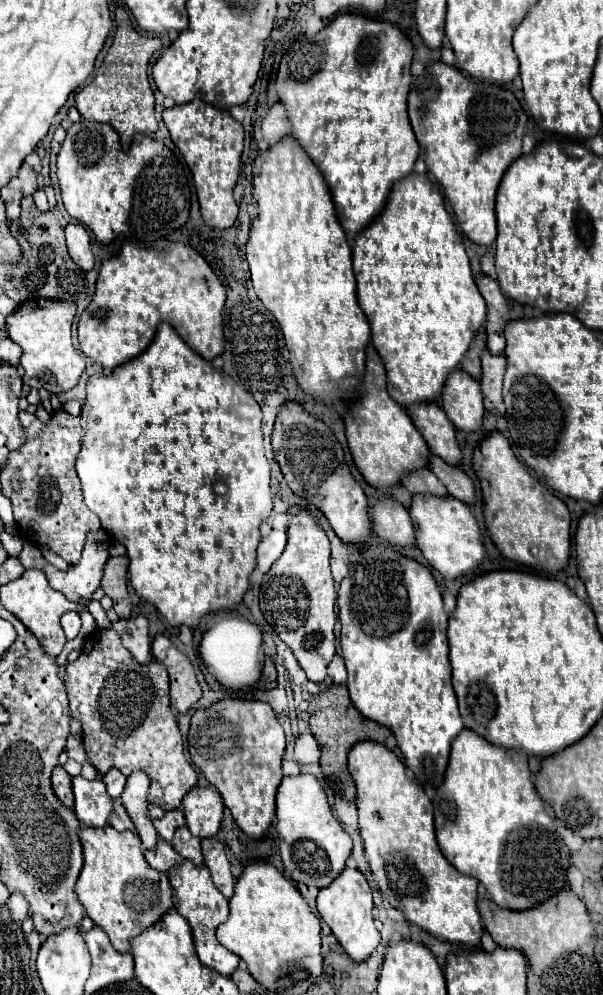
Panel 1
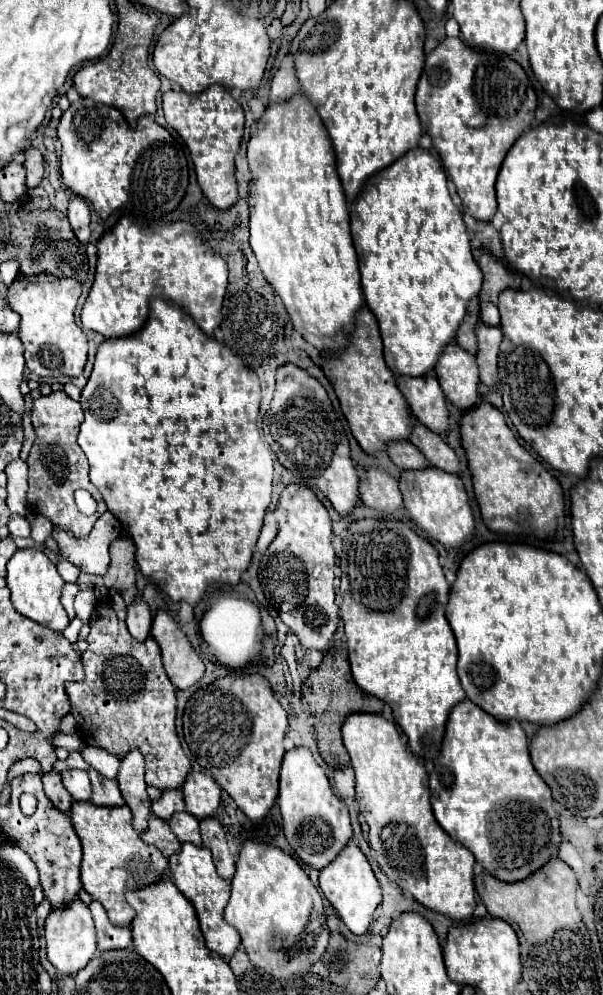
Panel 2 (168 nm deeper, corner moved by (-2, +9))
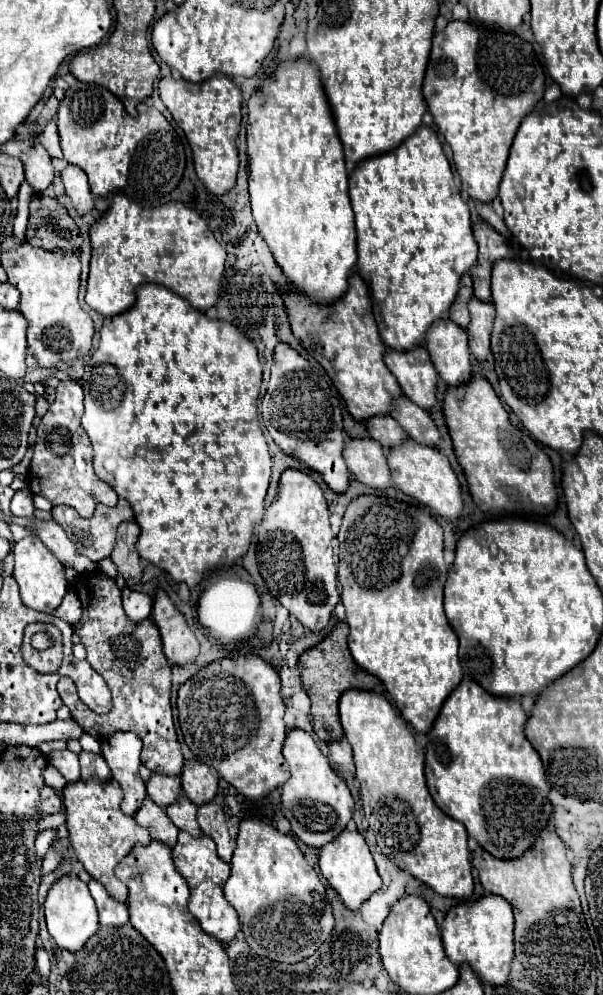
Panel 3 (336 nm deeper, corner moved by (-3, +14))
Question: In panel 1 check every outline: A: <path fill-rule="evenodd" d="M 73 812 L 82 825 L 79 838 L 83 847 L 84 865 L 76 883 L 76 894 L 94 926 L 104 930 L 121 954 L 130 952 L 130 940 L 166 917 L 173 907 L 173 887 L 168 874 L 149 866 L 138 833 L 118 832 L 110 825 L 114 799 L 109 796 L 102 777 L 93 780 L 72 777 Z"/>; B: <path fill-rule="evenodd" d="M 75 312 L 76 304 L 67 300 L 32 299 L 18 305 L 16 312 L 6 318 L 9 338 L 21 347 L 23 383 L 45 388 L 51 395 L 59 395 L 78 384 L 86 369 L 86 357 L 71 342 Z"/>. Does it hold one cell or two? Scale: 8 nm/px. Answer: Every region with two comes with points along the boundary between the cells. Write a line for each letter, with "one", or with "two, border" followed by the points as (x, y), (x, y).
A: two, border (109, 825), (105, 827), (82, 827)
B: one

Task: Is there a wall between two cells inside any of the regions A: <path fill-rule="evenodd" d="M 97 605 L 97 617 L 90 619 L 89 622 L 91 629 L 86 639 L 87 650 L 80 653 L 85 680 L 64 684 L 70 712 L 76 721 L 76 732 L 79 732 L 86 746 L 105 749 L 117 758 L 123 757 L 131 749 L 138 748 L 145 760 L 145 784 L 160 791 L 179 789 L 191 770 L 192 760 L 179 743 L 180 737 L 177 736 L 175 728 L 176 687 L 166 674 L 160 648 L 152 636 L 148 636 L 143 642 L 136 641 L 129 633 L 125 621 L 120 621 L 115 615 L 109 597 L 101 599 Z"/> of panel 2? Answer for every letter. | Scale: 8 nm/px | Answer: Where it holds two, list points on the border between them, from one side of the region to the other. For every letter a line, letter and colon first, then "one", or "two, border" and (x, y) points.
A: one

